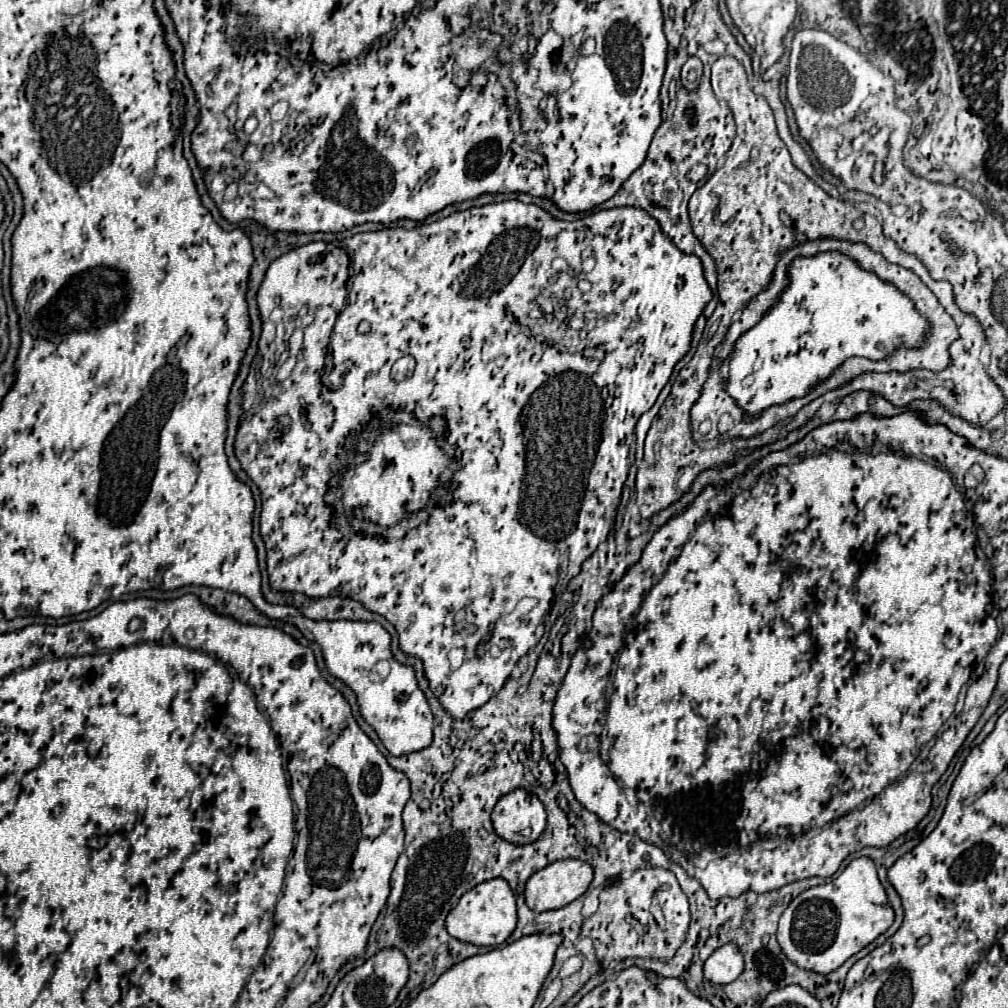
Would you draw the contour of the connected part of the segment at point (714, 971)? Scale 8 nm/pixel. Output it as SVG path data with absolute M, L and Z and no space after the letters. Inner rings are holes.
M726 943L706 959L704 977L716 985L728 985L734 979L738 979L742 969L744 961L740 949L734 943Z

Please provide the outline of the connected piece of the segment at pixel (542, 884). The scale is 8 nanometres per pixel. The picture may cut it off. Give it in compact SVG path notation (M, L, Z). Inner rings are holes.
M562 859L546 865L526 881L526 905L540 913L560 909L580 897L592 881L592 867L580 859Z

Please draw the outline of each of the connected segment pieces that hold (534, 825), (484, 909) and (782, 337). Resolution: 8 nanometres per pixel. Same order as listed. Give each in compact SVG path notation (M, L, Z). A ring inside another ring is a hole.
M514 789L512 793L502 795L494 805L492 825L494 831L510 843L532 843L546 827L546 811L534 793L526 789Z
M500 877L484 881L474 889L466 891L458 905L446 917L446 931L464 943L474 945L500 945L504 943L516 927L516 897L510 891L508 883Z
M834 251L818 253L814 257L802 257L790 265L788 275L790 285L782 293L778 303L762 317L758 325L754 325L738 339L736 349L730 357L730 375L726 389L750 417L758 415L770 405L806 395L810 385L828 377L844 359L852 355L884 359L898 345L922 345L928 323L918 315L912 301L892 285L886 285L886 281L878 279L874 273L860 269L850 257Z

